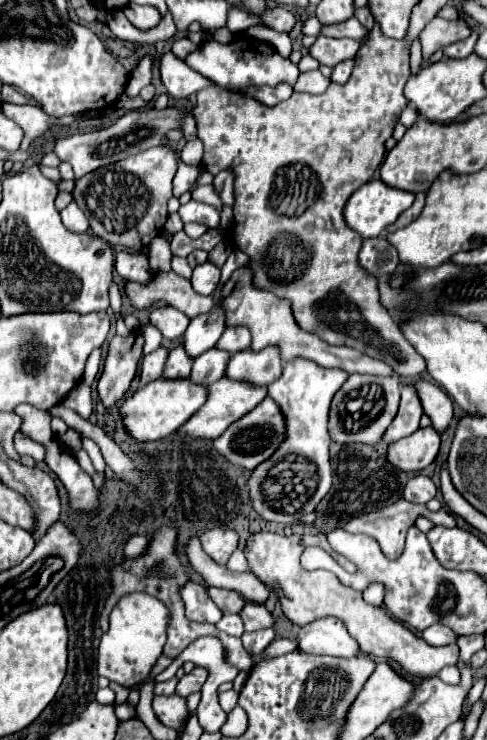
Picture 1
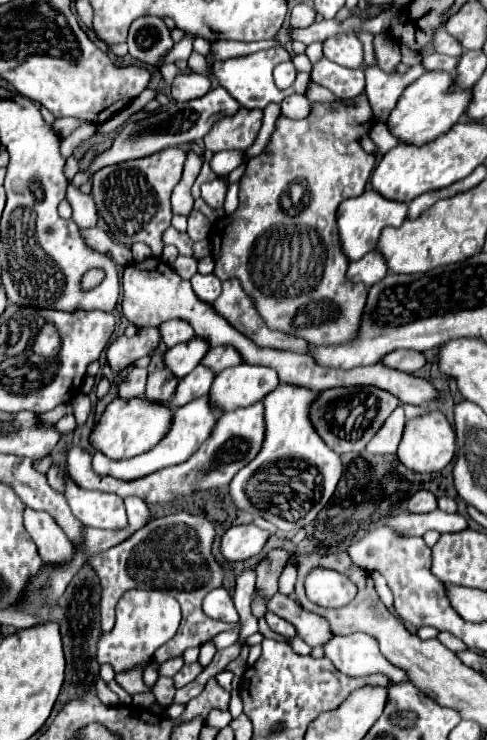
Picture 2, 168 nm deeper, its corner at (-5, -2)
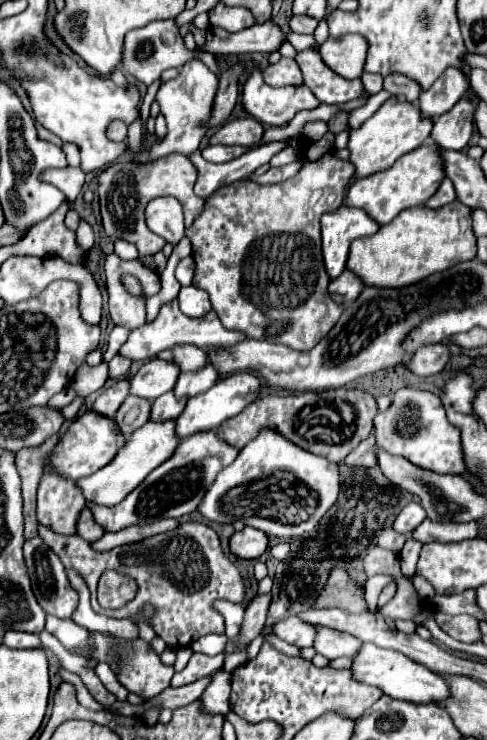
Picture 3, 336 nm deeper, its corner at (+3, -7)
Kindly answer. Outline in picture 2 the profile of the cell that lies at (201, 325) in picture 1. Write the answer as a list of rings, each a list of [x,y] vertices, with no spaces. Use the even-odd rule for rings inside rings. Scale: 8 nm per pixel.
[[[192,338],[186,344],[178,344],[174,348],[168,348],[164,352],[164,366],[166,370],[170,370],[172,376],[176,378],[184,378],[186,374],[190,374],[202,360],[202,354],[208,352],[206,342],[202,342],[202,338]]]

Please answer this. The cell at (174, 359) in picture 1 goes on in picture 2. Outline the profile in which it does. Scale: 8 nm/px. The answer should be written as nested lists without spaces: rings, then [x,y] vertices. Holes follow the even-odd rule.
[[[160,368],[148,376],[144,398],[154,400],[154,404],[164,404],[174,396],[176,384],[178,384],[178,378],[170,378],[170,374],[166,374],[166,370]]]

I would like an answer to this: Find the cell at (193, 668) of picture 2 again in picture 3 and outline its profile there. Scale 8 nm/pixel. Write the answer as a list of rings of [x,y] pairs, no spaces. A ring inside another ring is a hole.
[[[194,653],[188,661],[188,665],[176,673],[172,677],[172,687],[182,687],[182,685],[188,685],[200,677],[206,677],[206,675],[212,675],[216,673],[224,663],[224,655],[214,655],[214,657],[208,657],[208,655],[202,655],[202,653]]]

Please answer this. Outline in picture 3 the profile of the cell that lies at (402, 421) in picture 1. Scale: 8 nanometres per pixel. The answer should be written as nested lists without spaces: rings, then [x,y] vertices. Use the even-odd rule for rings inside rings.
[[[370,435],[366,441],[362,441],[356,449],[350,451],[350,455],[344,459],[346,465],[356,465],[356,467],[372,467],[378,463],[378,457],[374,455],[376,451],[376,439]]]

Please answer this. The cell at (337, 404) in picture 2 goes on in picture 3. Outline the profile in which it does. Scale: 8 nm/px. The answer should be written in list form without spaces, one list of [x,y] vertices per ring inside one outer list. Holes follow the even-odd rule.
[[[330,389],[330,391],[304,391],[294,395],[268,395],[262,399],[256,399],[252,405],[248,405],[240,415],[228,419],[218,429],[220,437],[228,441],[230,445],[244,447],[262,427],[272,427],[280,431],[284,437],[288,437],[298,447],[326,457],[334,463],[340,463],[346,459],[346,455],[372,433],[374,415],[378,415],[376,397],[358,391],[358,389]]]

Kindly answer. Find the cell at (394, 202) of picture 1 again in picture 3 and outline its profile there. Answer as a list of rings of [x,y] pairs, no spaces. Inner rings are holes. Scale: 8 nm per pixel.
[[[342,205],[322,215],[322,253],[328,275],[334,279],[346,269],[350,243],[358,237],[370,237],[380,225],[362,209]]]

